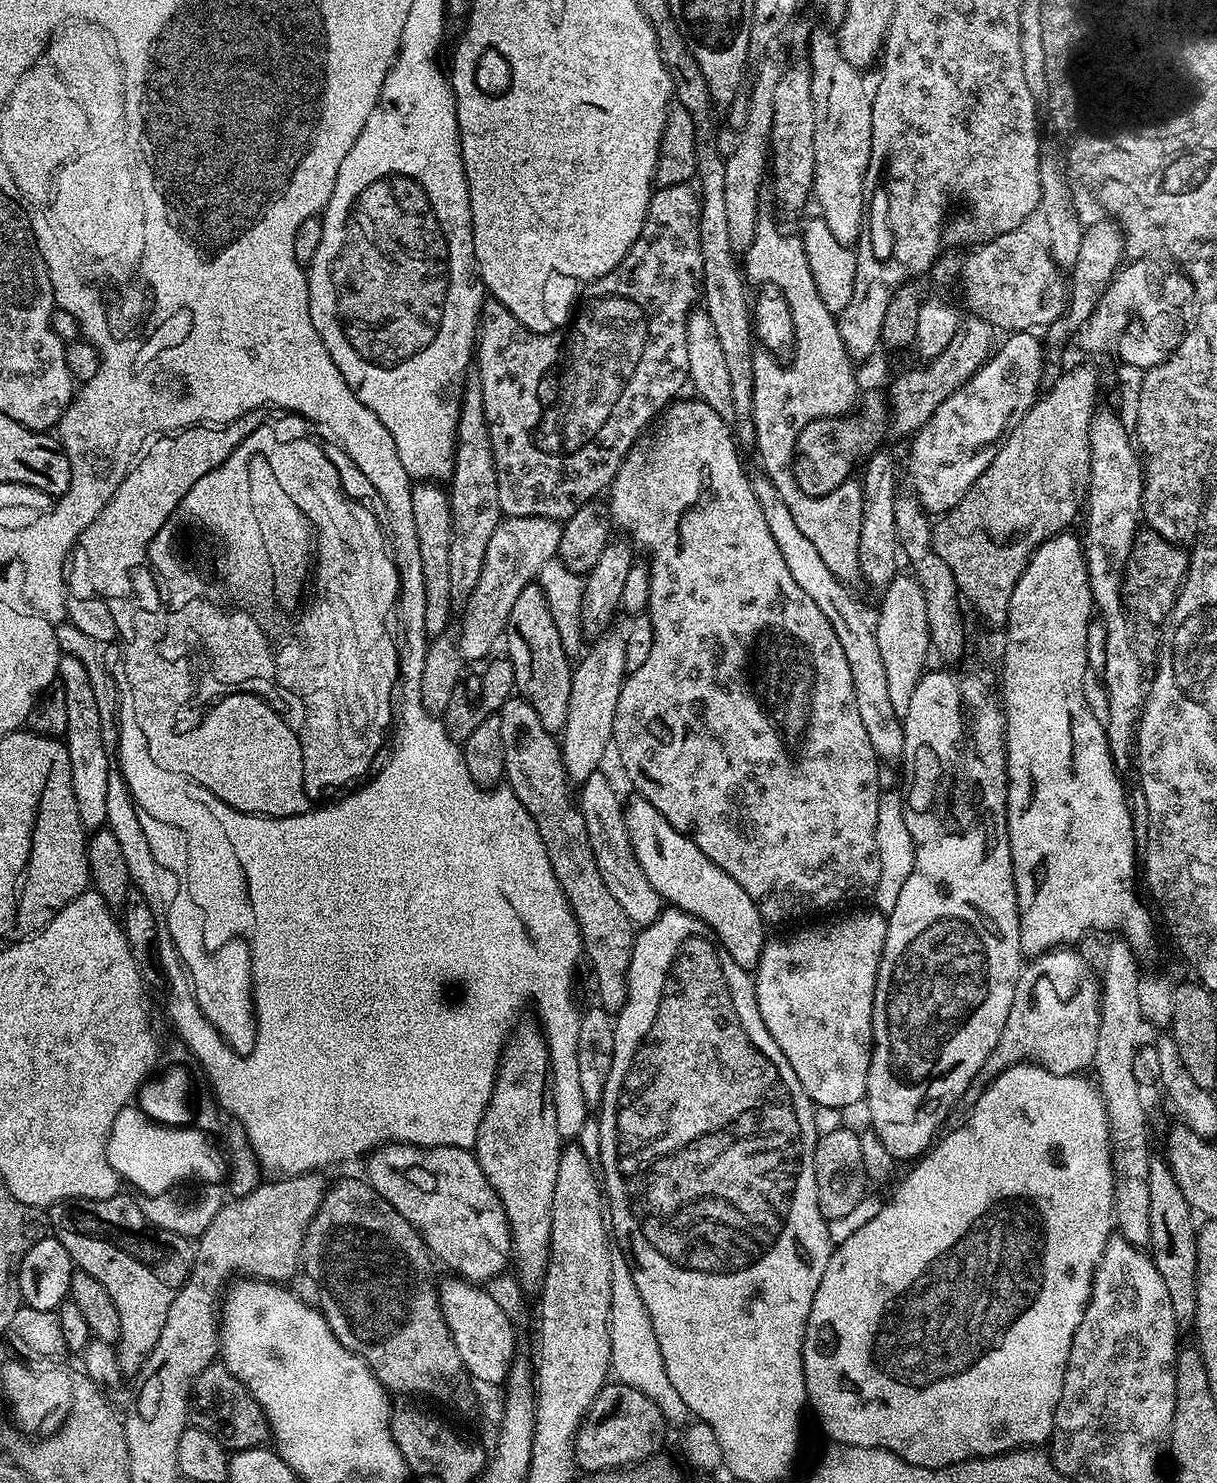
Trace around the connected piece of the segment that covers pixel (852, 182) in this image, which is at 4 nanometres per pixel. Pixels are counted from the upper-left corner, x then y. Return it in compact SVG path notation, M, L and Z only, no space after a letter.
M818 28L810 34L810 50L808 50L809 64L811 66L811 98L814 103L814 158L815 158L815 170L814 170L814 184L813 195L818 200L820 206L822 219L826 222L830 228L831 234L842 245L853 247L855 241L861 239L864 230L864 221L866 218L866 195L864 196L864 180L866 178L866 172L870 162L872 162L872 90L868 85L866 86L862 76L863 73L856 69L846 61L846 58L842 57L841 50L837 46L835 33L833 31L826 31L822 28Z

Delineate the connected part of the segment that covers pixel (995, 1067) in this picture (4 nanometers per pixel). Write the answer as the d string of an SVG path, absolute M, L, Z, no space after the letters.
M1071 947L1053 948L1029 959L1016 983L1014 1006L1010 1006L998 1046L990 1050L990 1058L986 1058L980 1073L970 1086L966 1086L962 1098L958 1098L944 1119L944 1128L953 1132L962 1127L974 1110L982 1089L1011 1064L1031 1062L1059 1076L1074 1076L1091 1069L1094 1050L1098 1046L1101 993L1102 984L1097 973L1088 968L1079 951Z

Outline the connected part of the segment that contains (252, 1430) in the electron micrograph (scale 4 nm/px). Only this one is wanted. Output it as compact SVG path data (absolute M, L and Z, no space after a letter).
M223 1362L206 1366L206 1370L193 1380L192 1394L188 1397L188 1423L211 1434L228 1450L259 1448L270 1436L268 1420L258 1402L248 1393L248 1385L240 1381Z

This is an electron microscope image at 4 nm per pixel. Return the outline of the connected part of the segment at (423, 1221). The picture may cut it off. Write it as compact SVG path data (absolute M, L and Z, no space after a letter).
M390 1143L377 1148L375 1152L367 1157L366 1163L368 1163L368 1176L366 1175L367 1183L372 1185L372 1189L374 1189L379 1196L386 1198L386 1202L390 1202L390 1206L394 1206L394 1210L398 1210L398 1214L402 1214L402 1218L406 1218L406 1222L410 1222L410 1226L414 1226L414 1230L424 1239L424 1245L428 1247L429 1253L431 1253L439 1263L441 1260L441 1262L449 1268L449 1273L455 1274L457 1277L463 1277L465 1280L471 1282L487 1282L501 1275L501 1273L507 1269L504 1268L507 1264L509 1267L512 1254L512 1231L508 1225L506 1210L502 1206L502 1202L496 1199L496 1191L490 1186L486 1174L482 1174L482 1166L478 1166L475 1155L473 1155L469 1149L419 1148L413 1144Z

